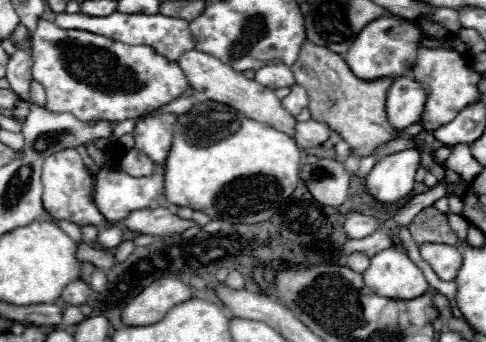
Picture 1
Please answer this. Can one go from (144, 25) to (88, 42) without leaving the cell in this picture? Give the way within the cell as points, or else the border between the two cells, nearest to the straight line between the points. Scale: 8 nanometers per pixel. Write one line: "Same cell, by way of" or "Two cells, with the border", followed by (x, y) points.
Two cells, with the border (64, 29), (86, 30), (87, 32), (100, 34), (101, 36), (111, 38), (111, 40), (130, 45), (146, 44), (155, 48), (156, 51)

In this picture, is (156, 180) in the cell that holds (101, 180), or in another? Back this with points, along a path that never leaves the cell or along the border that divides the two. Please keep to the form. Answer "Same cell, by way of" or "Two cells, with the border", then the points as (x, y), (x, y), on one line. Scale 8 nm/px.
Same cell, by way of (101, 181), (142, 201)

